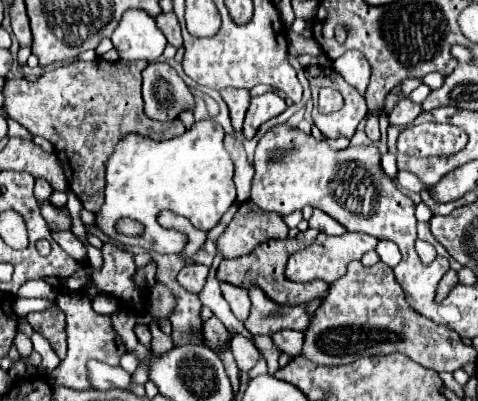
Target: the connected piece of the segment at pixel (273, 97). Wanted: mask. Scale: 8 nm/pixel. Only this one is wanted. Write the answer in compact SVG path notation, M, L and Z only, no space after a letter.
M262 94L252 98L244 118L244 136L252 138L266 120L282 114L284 110L286 110L286 102L278 94Z

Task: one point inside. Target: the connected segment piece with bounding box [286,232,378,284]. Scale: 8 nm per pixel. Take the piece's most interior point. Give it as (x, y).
(327, 258)

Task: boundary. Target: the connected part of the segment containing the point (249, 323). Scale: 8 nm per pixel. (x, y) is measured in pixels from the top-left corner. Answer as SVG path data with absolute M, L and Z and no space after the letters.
M256 286L250 288L252 310L246 318L244 326L250 334L268 334L272 336L278 330L300 330L308 328L308 314L306 306L276 306L276 302L268 300L264 292Z

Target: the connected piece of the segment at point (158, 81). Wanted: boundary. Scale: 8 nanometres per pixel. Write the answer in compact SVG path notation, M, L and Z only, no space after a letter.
M164 60L150 62L142 72L142 98L148 118L168 122L184 110L194 110L194 96L178 72Z

